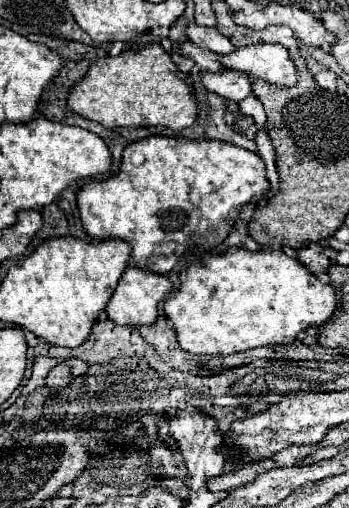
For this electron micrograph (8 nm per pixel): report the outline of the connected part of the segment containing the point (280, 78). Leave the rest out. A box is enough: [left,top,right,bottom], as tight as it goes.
[221,44,297,88]

